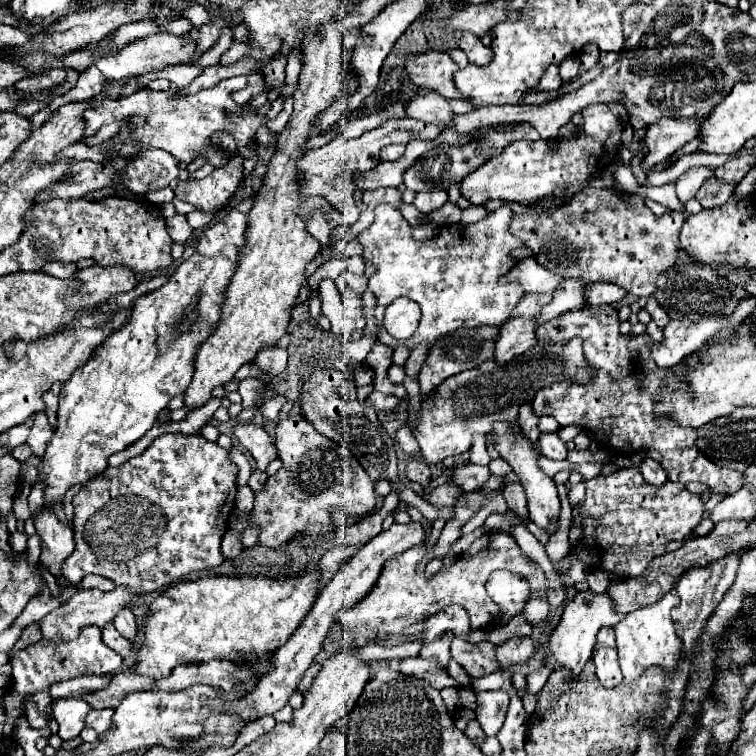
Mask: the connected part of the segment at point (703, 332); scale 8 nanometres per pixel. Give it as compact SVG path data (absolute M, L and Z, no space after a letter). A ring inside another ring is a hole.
M740 308L732 316L724 318L704 318L698 324L690 320L670 320L664 328L664 338L660 344L652 348L652 360L660 368L670 368L678 364L684 356L698 350L704 342L708 342L720 328L734 328L740 324Z

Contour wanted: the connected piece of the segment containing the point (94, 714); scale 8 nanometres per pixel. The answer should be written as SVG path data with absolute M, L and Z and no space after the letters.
M92 710L88 716L86 716L86 726L94 728L98 734L106 732L110 728L110 722L112 722L112 714L114 710Z

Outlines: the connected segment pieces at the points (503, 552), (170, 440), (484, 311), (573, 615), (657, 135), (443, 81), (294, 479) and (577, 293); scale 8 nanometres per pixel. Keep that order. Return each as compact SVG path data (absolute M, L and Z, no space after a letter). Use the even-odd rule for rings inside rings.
M494 532L484 534L466 552L462 552L450 566L444 566L434 578L426 578L424 574L416 572L418 562L422 558L424 558L424 544L418 544L390 558L382 566L382 572L372 590L354 608L342 608L336 616L336 622L342 624L346 632L372 632L378 636L392 636L414 622L438 614L448 604L462 604L468 610L474 630L492 628L494 626L492 622L500 614L500 608L488 598L484 582L488 580L488 572L494 570L510 570L522 574L532 588L532 598L538 594L546 598L546 576L542 568L532 566L532 562L522 554L516 540L508 534L494 534Z
M164 434L156 438L146 452L118 468L106 470L98 480L90 480L82 486L72 498L76 550L64 560L62 580L78 584L86 574L98 574L110 578L118 586L126 586L132 594L150 594L186 580L194 572L220 566L220 542L226 534L228 516L236 508L236 474L238 466L228 458L228 452L200 434Z
M380 204L376 206L376 220L374 224L362 232L356 240L364 244L364 254L362 258L368 262L372 262L376 266L376 272L372 274L372 280L370 280L370 290L374 292L376 296L376 326L378 326L378 342L390 346L390 348L396 348L400 344L404 344L406 348L414 348L422 342L428 344L428 348L444 334L448 332L454 332L458 328L476 328L476 326L500 326L504 320L510 318L512 310L516 308L516 304L520 302L522 298L522 288L518 284L500 284L498 278L508 274L512 268L514 268L514 262L510 260L510 252L518 246L522 246L522 240L512 236L508 232L508 224L512 220L512 210L510 206L502 206L500 210L488 214L484 220L476 222L476 224L466 224L466 226L448 226L448 228L442 228L440 234L432 240L426 240L426 242L416 242L412 240L410 236L410 224L402 218L400 212L396 212L392 206L388 204ZM400 296L406 296L414 302L420 304L420 310L422 310L422 318L420 318L420 326L418 330L414 332L414 336L410 336L408 340L396 340L392 338L386 328L382 326L384 324L384 310L388 304L392 304L396 298Z
M590 590L586 592L578 592L574 594L566 606L564 606L564 614L558 622L558 626L554 628L552 636L550 636L550 644L548 644L548 652L544 658L546 668L550 670L558 670L558 668L568 668L572 672L572 676L578 676L578 672L582 672L586 660L592 656L592 646L596 642L596 634L602 626L616 626L624 616L614 612L614 602L610 600L610 596L606 594L594 594Z
M690 116L690 120L662 118L650 124L644 142L650 150L648 156L644 156L642 160L644 170L664 164L678 148L694 140L698 136L698 130L700 130L700 116Z
M438 50L412 54L406 58L404 68L416 86L432 88L444 98L454 98L454 100L464 98L452 80L452 74L458 71L459 67L448 54Z
M290 414L278 422L274 444L278 446L282 468L266 480L262 490L254 492L252 526L260 528L260 546L280 548L298 536L330 534L336 528L332 508L342 508L354 520L374 510L374 480L366 476L354 456L342 456L340 446L318 434L300 414Z
M562 280L562 284L556 288L550 304L542 306L540 314L536 316L538 322L546 322L554 316L560 316L562 312L582 308L582 288L588 284L580 284L576 280Z

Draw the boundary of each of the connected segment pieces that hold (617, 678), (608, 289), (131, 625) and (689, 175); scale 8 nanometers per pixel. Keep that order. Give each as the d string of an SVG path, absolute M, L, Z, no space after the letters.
M600 646L594 652L594 664L596 664L596 676L606 688L616 688L622 684L622 672L618 666L618 654L616 648Z
M596 282L584 290L584 302L588 306L598 306L598 304L614 304L620 302L626 296L626 292L610 282Z
M128 608L122 610L122 612L118 612L118 616L114 618L114 624L116 624L116 630L118 630L124 638L132 640L132 638L136 636L136 618L134 618L134 614L132 614Z
M698 166L698 168L688 168L676 182L676 192L680 202L688 202L690 198L694 198L694 194L700 190L700 186L712 176L712 168L706 166Z

